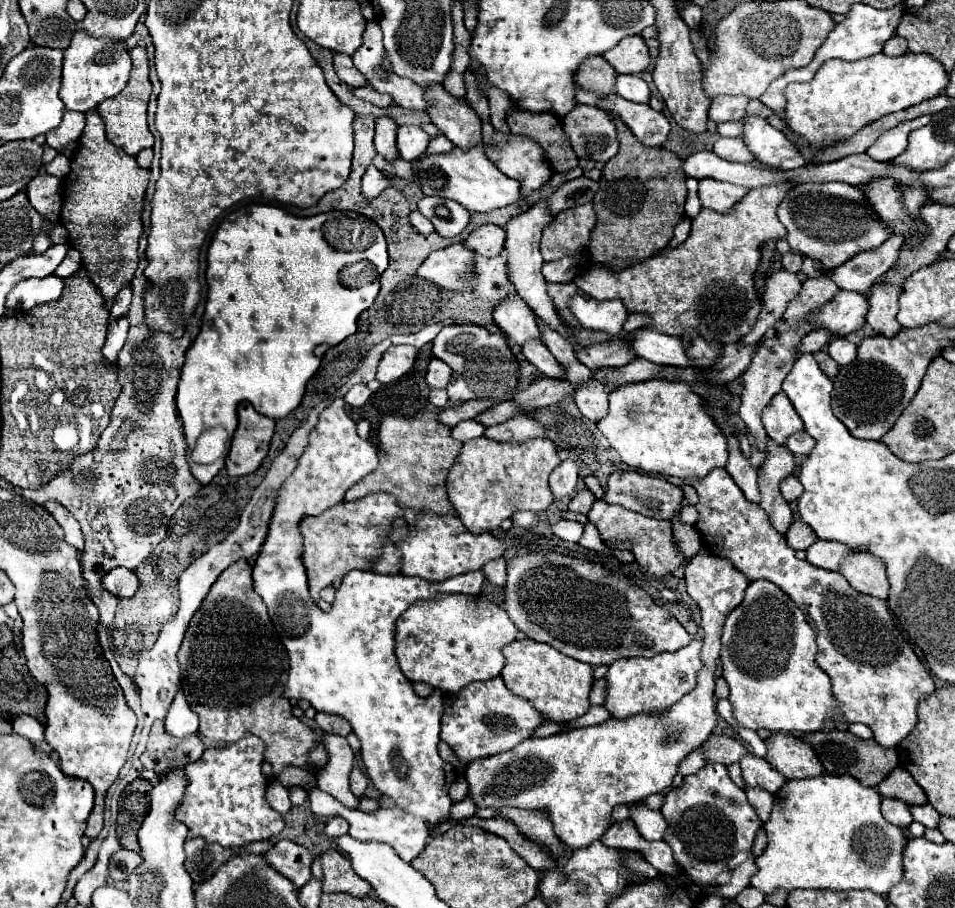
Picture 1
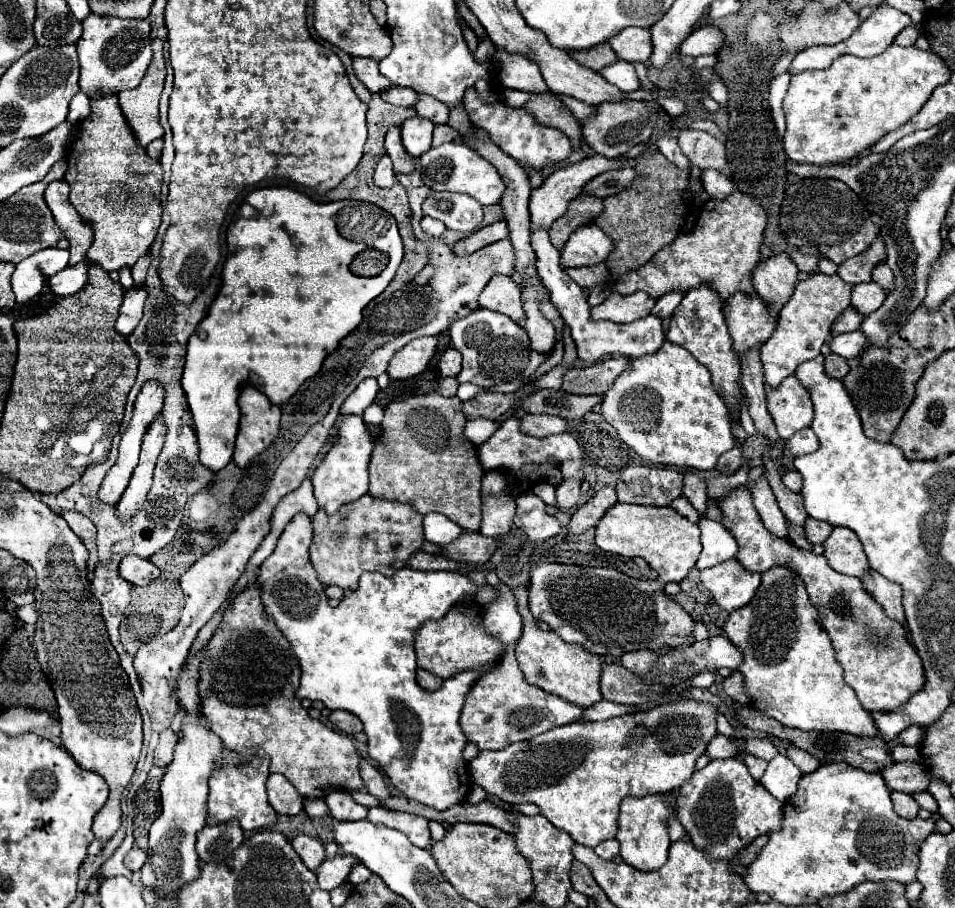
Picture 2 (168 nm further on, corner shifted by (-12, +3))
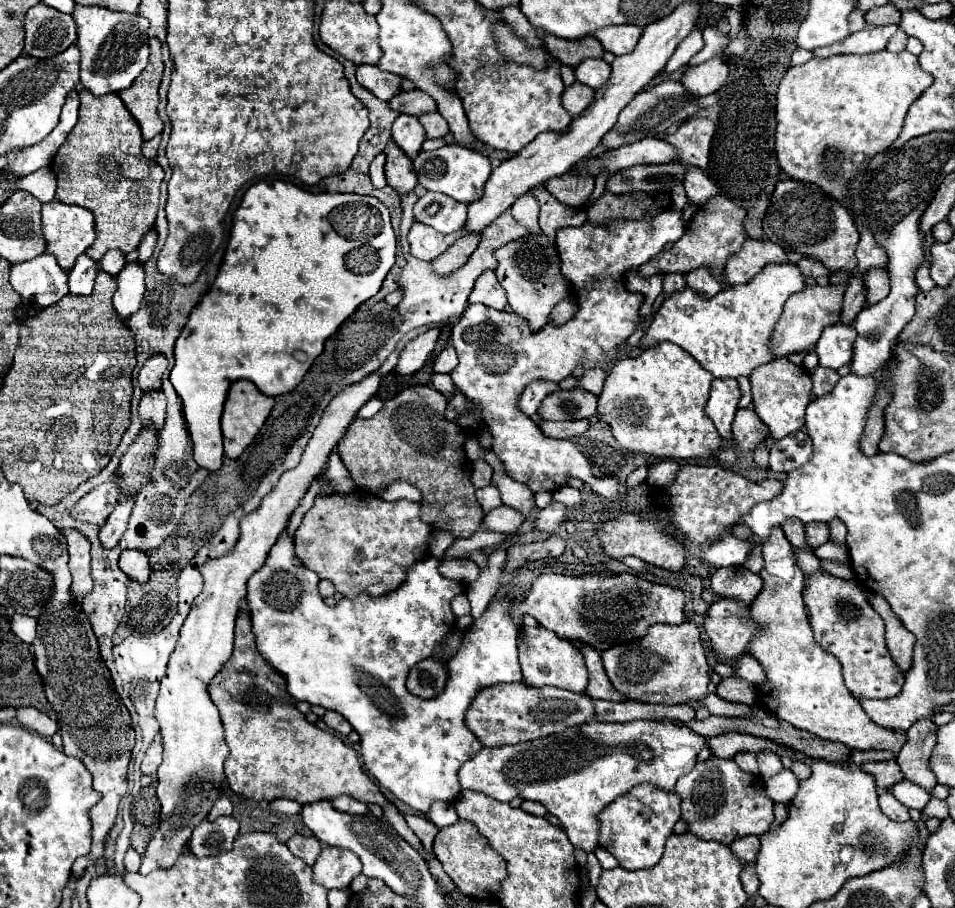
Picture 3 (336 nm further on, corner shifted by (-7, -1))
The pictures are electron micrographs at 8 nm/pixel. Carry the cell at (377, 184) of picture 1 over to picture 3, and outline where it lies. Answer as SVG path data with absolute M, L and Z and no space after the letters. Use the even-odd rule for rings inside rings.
M378 154L378 156L374 158L374 162L370 164L370 178L372 178L374 188L384 188L384 186L388 186L386 176L384 176L384 160L386 160L386 156L384 156L384 154Z

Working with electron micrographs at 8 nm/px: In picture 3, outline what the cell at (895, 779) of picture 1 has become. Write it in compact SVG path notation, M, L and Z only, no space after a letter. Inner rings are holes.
M896 760L874 762L874 764L868 762L868 764L862 764L862 770L876 778L876 786L878 788L886 788L886 790L890 790L896 782L904 780L904 774L902 774L902 770L900 770Z

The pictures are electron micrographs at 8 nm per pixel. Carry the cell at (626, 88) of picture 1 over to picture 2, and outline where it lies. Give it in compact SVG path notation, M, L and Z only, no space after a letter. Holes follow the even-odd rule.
M617 60L609 66L605 66L601 72L599 72L609 84L617 86L621 92L633 92L639 88L639 78L637 78L637 72L633 68L633 64L625 62L625 60Z

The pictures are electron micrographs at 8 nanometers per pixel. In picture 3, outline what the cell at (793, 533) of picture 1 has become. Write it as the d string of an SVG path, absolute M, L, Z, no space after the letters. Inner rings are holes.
M814 522L814 524L806 524L806 542L808 546L814 550L822 544L826 544L830 540L830 532L828 532L828 524L824 522Z

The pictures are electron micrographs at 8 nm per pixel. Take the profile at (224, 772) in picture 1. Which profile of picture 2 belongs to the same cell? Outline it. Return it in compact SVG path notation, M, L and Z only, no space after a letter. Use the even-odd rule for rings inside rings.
M251 758L241 766L219 766L209 778L207 824L215 826L237 818L243 830L259 830L271 826L275 822L275 810L271 808L265 794L267 776L269 776L269 758Z

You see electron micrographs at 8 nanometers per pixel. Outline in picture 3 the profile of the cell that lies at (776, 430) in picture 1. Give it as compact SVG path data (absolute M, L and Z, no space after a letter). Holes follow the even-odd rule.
M772 360L750 374L754 410L760 420L770 428L770 436L774 440L786 438L792 432L798 432L804 426L804 412L812 396L812 380L808 370L794 366L790 360Z

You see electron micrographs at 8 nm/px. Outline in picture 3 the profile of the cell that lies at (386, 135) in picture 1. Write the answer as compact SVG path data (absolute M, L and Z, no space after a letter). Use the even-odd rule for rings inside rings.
M392 140L386 144L386 180L398 192L406 194L418 184L416 172L412 168L412 158L408 158Z

